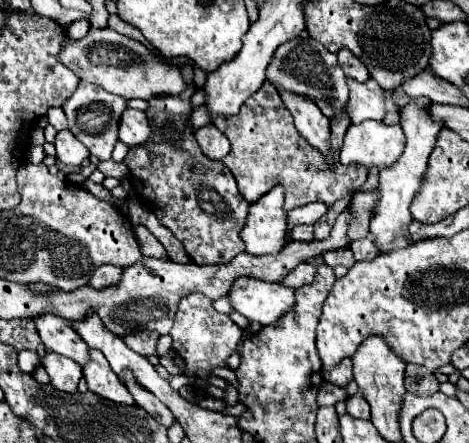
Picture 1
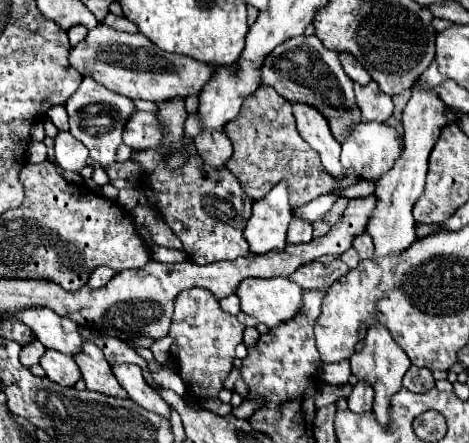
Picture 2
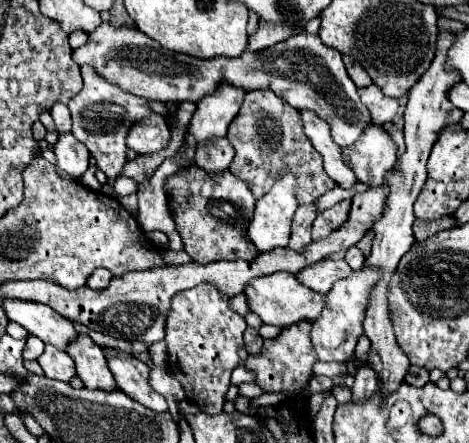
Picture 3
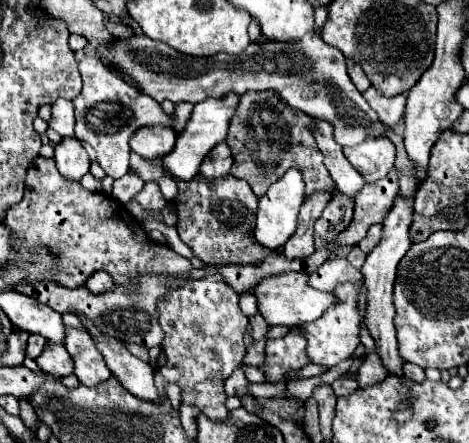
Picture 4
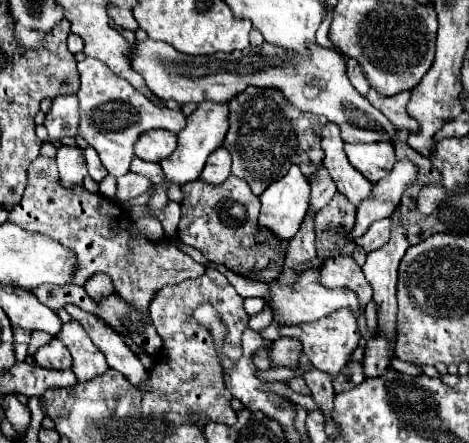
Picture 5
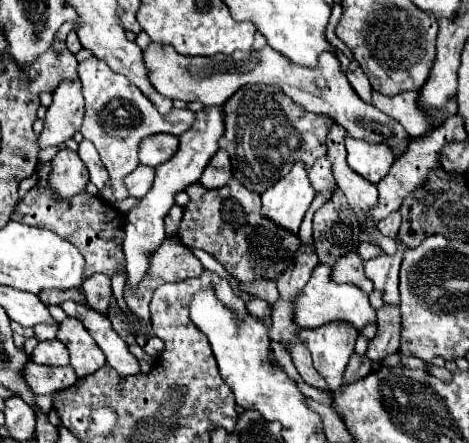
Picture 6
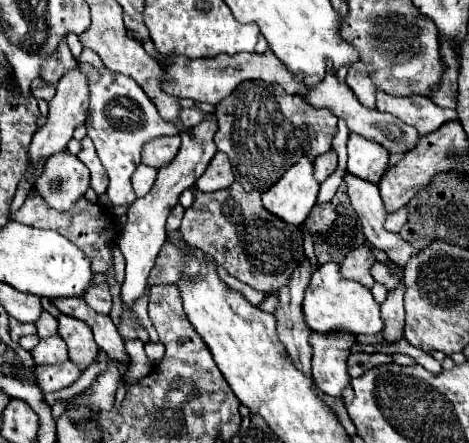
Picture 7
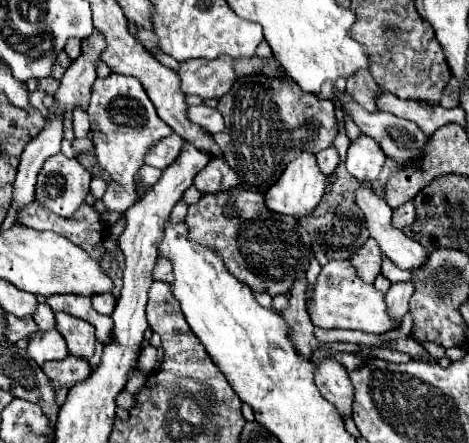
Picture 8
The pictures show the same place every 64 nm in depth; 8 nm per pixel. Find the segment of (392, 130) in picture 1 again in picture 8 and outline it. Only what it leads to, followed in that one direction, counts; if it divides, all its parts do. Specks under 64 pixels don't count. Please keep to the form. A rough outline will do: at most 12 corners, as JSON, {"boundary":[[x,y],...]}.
{"boundary":[[368,136],[350,142],[346,170],[376,180],[386,156]]}

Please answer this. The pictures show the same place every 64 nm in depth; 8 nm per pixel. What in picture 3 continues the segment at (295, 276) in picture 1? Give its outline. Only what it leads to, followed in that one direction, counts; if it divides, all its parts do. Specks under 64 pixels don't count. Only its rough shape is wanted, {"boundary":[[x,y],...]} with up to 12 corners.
{"boundary":[[326,258],[296,276],[304,286],[328,294],[352,268],[342,258]]}

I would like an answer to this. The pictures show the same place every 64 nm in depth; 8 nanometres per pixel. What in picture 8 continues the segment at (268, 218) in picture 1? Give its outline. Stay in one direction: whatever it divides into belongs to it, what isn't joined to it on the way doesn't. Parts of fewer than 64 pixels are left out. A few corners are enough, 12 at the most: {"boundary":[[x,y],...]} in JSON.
{"boundary":[[302,152],[266,192],[266,206],[302,218],[320,204],[326,176]]}

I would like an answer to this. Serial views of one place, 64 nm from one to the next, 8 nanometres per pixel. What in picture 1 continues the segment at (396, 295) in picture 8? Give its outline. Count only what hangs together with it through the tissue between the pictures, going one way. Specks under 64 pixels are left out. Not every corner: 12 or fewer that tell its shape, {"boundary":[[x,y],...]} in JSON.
{"boundary":[[362,392],[346,400],[348,414],[354,418],[370,418],[368,402]]}

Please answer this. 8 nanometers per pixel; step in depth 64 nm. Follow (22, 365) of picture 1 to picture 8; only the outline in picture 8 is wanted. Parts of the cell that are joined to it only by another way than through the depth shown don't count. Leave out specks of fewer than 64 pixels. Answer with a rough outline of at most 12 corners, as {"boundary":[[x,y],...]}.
{"boundary":[[38,304],[34,320],[40,330],[54,328],[54,312]]}

